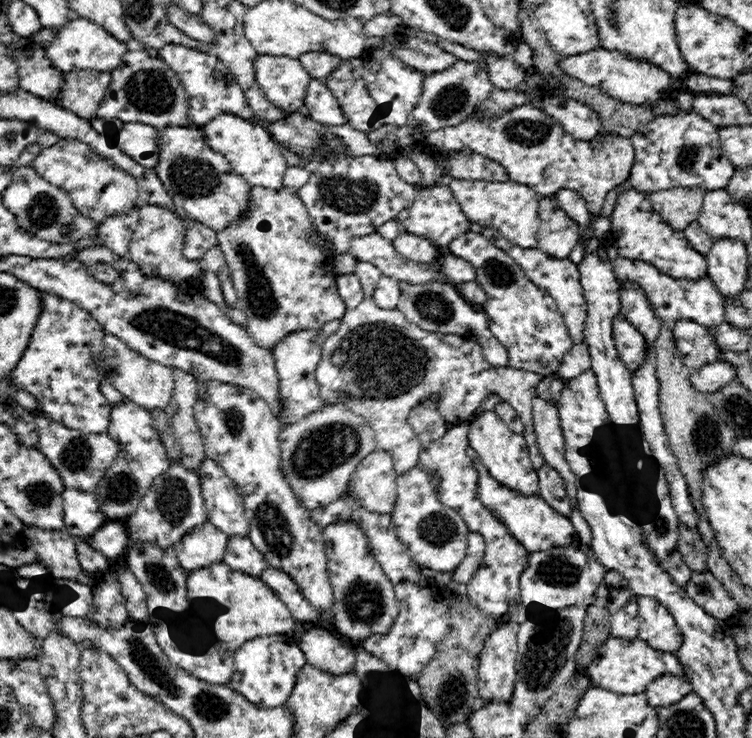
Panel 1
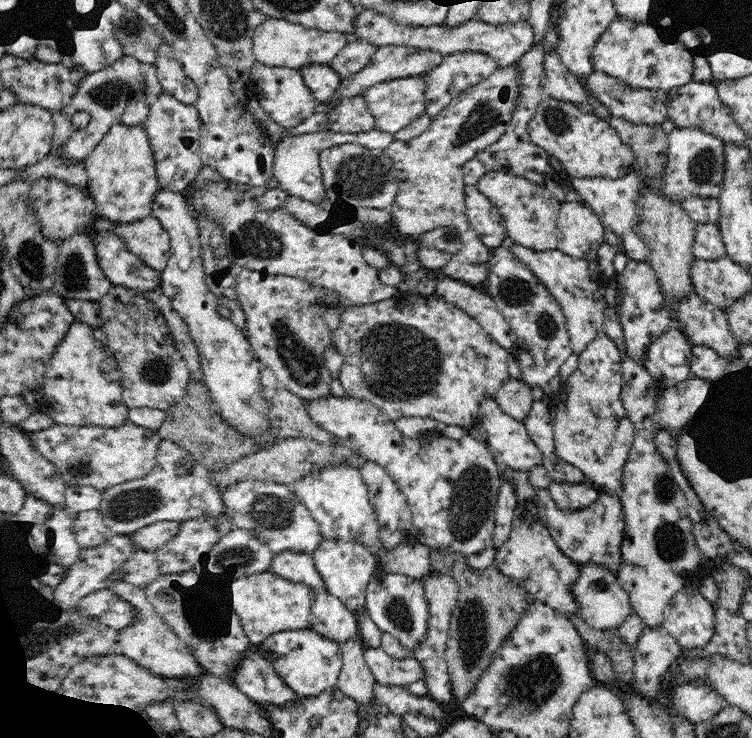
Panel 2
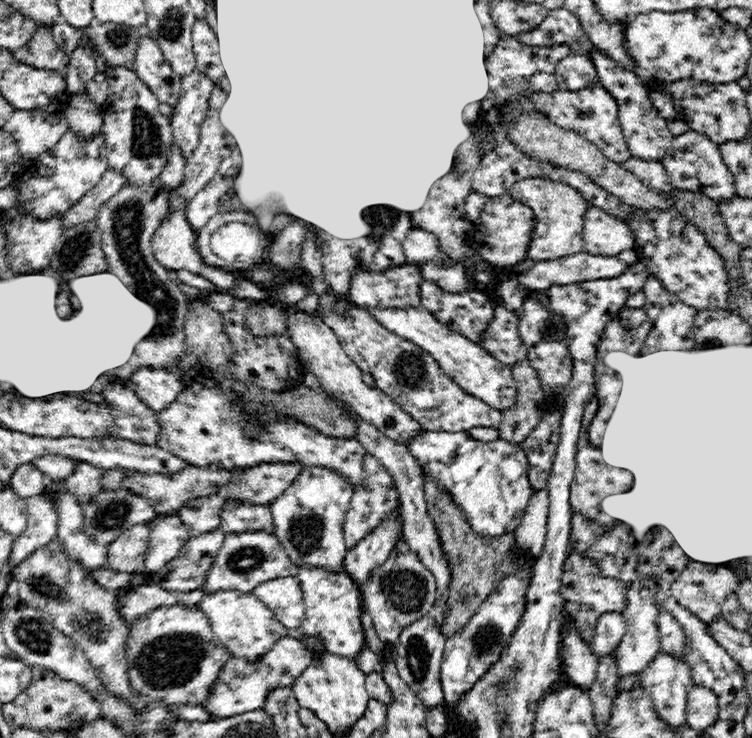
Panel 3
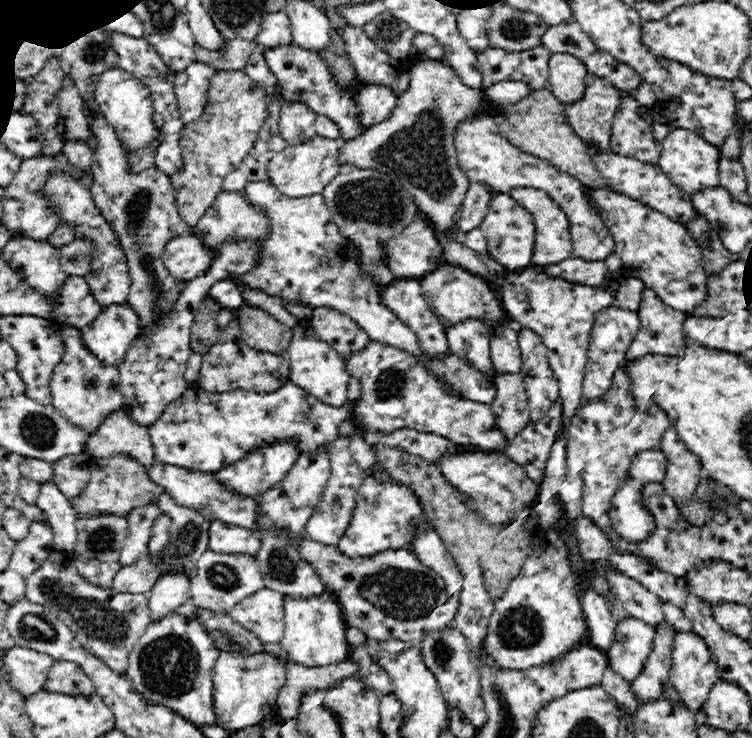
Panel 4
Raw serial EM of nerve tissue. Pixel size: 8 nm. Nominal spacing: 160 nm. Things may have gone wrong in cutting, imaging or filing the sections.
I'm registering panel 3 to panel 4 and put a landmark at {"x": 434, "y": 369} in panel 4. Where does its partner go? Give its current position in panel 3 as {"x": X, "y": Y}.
{"x": 449, "y": 361}

